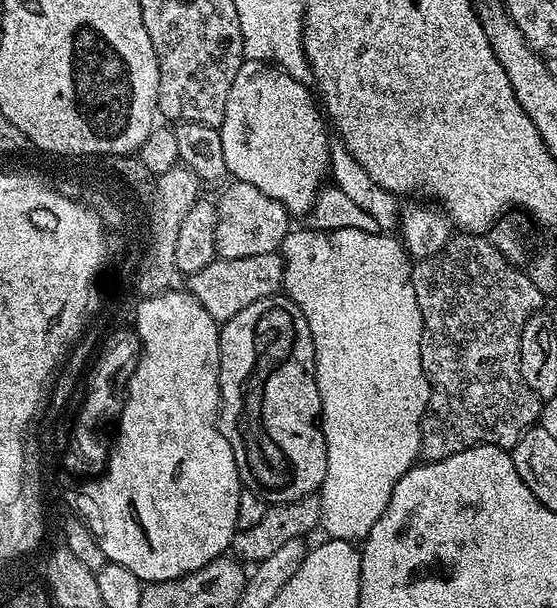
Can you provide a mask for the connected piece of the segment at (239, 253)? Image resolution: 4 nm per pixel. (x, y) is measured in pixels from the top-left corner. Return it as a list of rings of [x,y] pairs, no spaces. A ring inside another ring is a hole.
[[[234,180],[232,184],[226,184],[220,190],[220,192],[222,191],[221,198],[216,198],[215,201],[217,207],[217,222],[215,223],[217,257],[221,259],[247,259],[247,255],[267,255],[278,252],[283,239],[291,231],[290,213],[283,207],[283,203],[271,199],[271,195],[263,195],[263,191],[259,191],[259,187],[251,187],[251,183],[243,183],[239,180]]]

